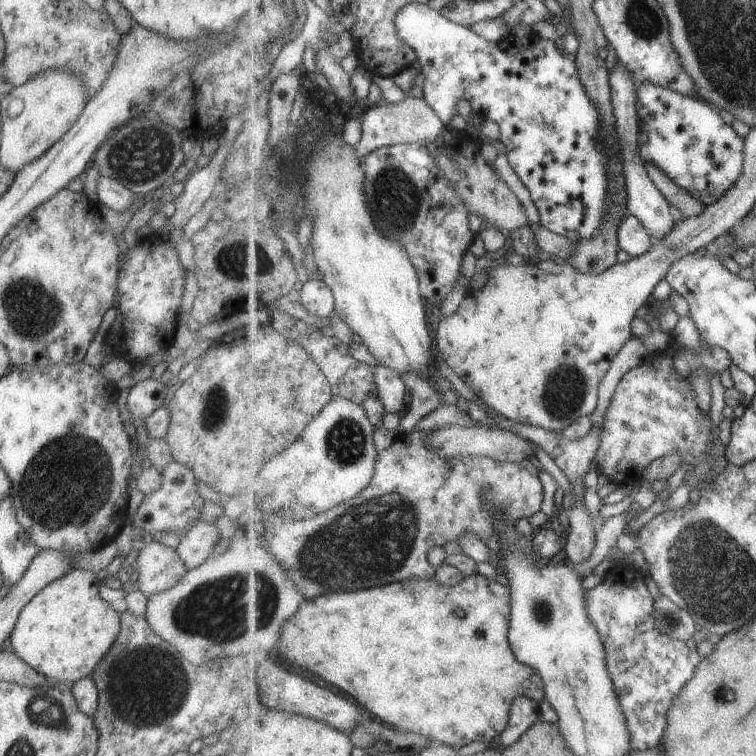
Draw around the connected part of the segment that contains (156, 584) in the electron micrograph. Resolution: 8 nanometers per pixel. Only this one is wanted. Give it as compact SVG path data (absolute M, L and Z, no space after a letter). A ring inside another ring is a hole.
M154 538L139 550L133 580L145 596L156 594L174 586L185 576L187 568L175 549L163 546Z

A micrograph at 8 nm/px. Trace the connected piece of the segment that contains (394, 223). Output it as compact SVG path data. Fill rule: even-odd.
M399 143L373 150L364 160L364 169L365 188L363 190L365 190L371 218L375 216L375 226L383 230L383 236L399 242L409 252L409 258L418 271L420 288L427 306L435 310L439 309L443 300L455 288L461 274L463 256L469 251L476 235L469 228L471 212L465 204L465 198L443 176L434 154L419 144Z

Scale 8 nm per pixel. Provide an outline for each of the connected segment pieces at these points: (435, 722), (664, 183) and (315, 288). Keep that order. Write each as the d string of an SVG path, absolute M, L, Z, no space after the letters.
M478 573L467 575L460 584L454 586L441 584L435 578L414 578L377 586L373 589L331 592L302 603L299 612L291 620L288 620L286 626L283 626L283 636L281 636L275 652L285 660L287 660L287 654L289 654L291 663L306 667L311 673L321 676L326 682L336 685L379 719L396 729L427 736L431 740L447 744L456 750L461 746L471 744L473 741L481 742L487 747L493 746L498 737L507 729L515 698L527 696L527 698L541 702L546 699L545 683L542 676L538 674L535 668L519 662L511 647L508 638L512 614L511 602L511 590L509 590L508 585L503 586L503 584L499 584L495 580L489 580L489 578Z
M645 162L644 166L647 168L649 178L657 186L658 193L665 196L665 200L669 202L670 207L677 207L685 219L698 216L706 209L706 206L678 187L666 176L666 173L662 172L654 164L652 162Z
M310 277L304 285L299 286L300 297L304 308L321 322L332 316L335 310L333 290L321 278Z

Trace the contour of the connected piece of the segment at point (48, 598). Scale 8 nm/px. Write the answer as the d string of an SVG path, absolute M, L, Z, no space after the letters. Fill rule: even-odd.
M72 569L49 582L21 608L6 647L48 680L73 684L92 676L121 630L120 614L98 594L99 579L91 571Z

